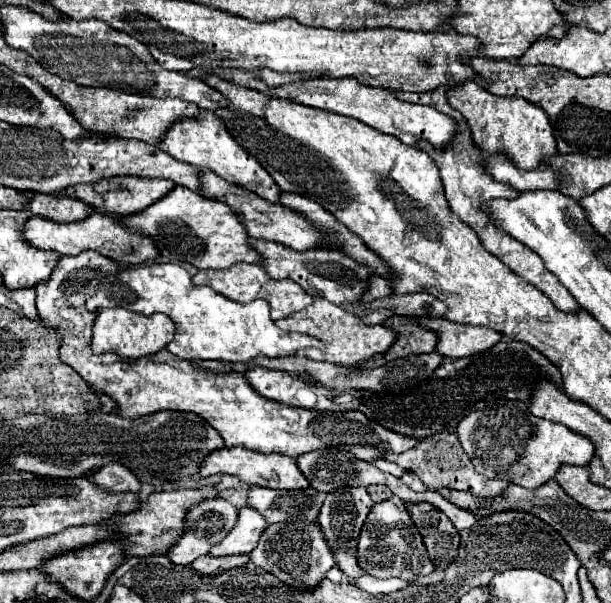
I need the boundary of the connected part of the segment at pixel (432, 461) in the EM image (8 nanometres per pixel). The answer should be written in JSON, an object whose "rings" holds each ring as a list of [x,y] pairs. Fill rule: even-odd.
{"rings":[[[441,433],[441,435],[433,435],[427,439],[423,439],[417,447],[405,451],[405,453],[389,453],[385,455],[385,459],[401,465],[405,471],[413,471],[419,475],[419,479],[429,485],[431,489],[441,489],[441,487],[449,487],[449,489],[457,489],[457,491],[467,491],[479,497],[495,497],[495,495],[503,495],[505,489],[509,487],[509,481],[497,481],[497,479],[489,479],[483,473],[477,473],[473,463],[469,461],[469,455],[461,449],[461,443],[457,439],[455,433]]]}

